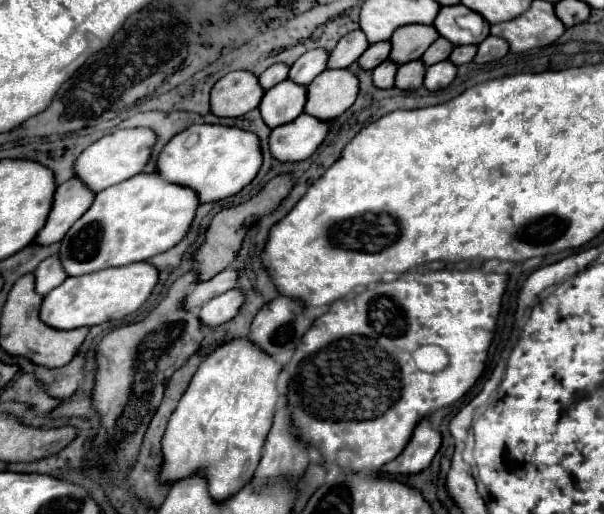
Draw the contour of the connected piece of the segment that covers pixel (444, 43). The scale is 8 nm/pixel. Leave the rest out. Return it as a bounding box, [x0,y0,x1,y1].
[421,38,453,66]

